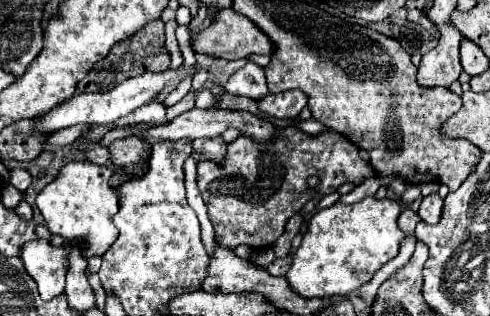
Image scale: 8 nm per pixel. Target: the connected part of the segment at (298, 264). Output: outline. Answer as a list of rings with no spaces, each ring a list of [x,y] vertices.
[[[367,196],[355,204],[335,202],[319,210],[307,224],[301,246],[293,256],[287,280],[303,298],[345,296],[369,282],[371,276],[399,252],[403,230],[397,226],[401,204],[391,198]]]

